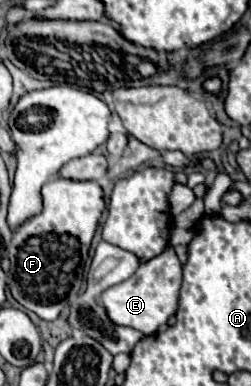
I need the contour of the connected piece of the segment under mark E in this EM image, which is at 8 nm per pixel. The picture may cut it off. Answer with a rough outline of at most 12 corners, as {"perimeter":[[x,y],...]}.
{"perimeter":[[169,246],[103,290],[113,324],[149,336],[177,312],[181,264]]}

